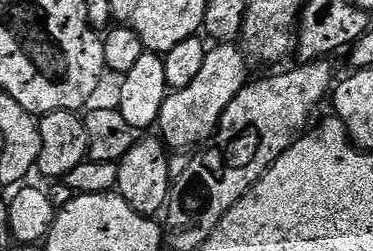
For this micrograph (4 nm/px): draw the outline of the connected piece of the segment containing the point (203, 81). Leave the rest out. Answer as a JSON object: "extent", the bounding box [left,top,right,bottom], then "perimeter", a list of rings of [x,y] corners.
{"extent":[158,45,249,152],"perimeter":[[[213,45],[206,60],[202,60],[202,68],[192,83],[169,93],[168,99],[162,104],[158,123],[159,137],[169,151],[188,152],[203,147],[211,139],[216,133],[222,112],[226,112],[230,100],[234,100],[234,96],[238,96],[238,92],[249,81],[247,65],[246,55],[239,45]]]}

